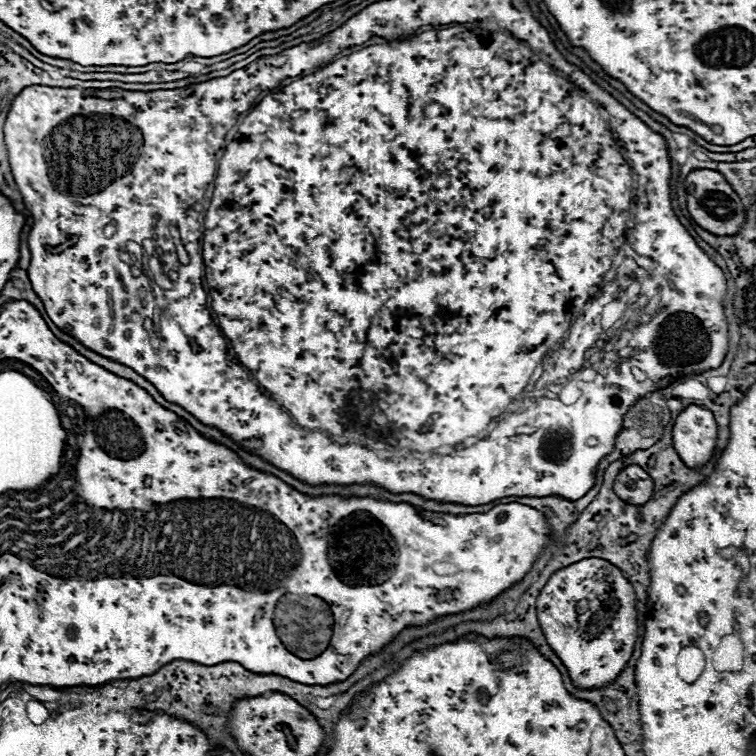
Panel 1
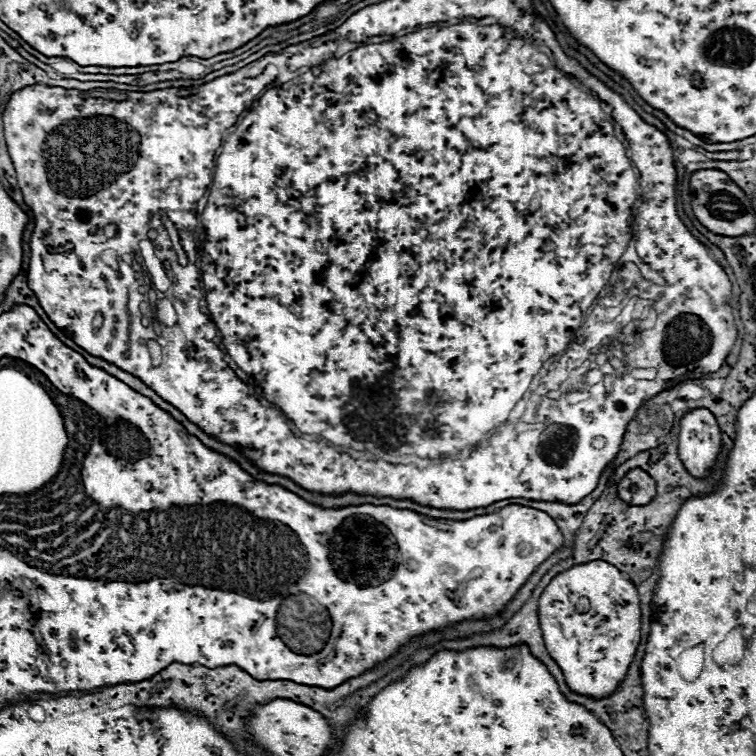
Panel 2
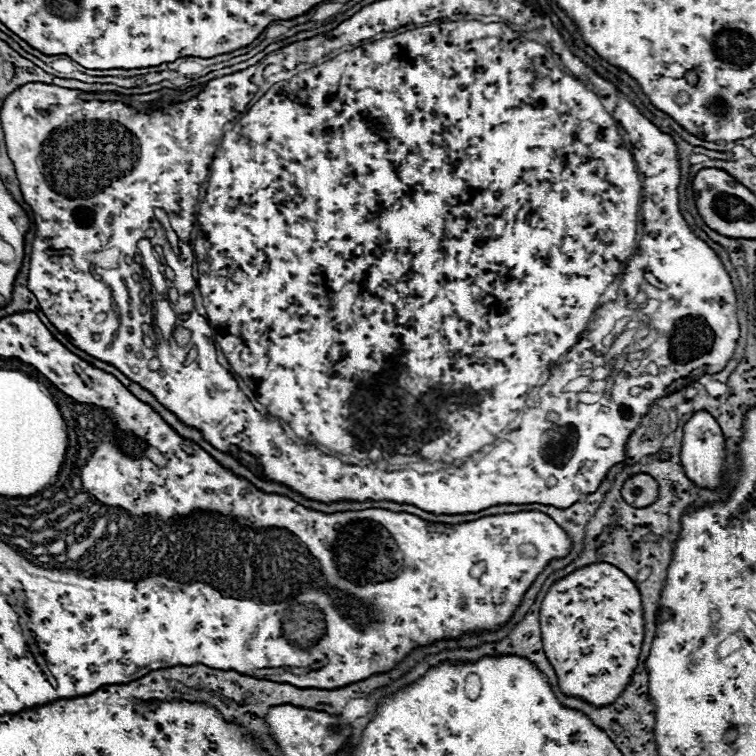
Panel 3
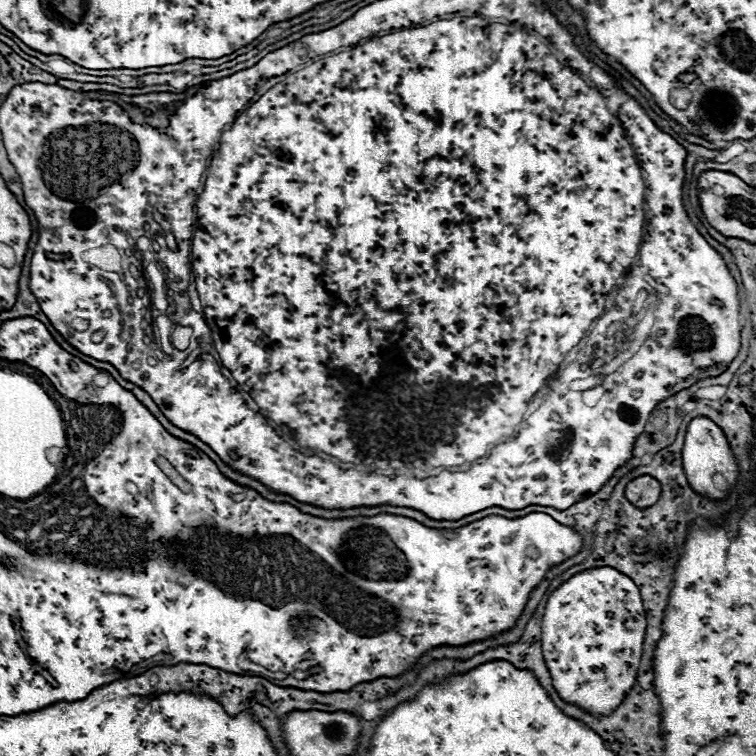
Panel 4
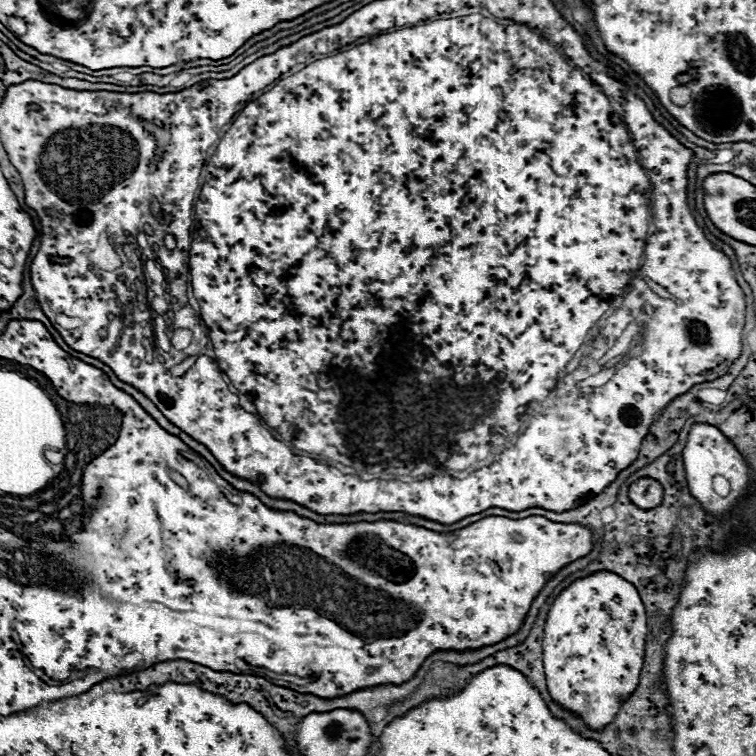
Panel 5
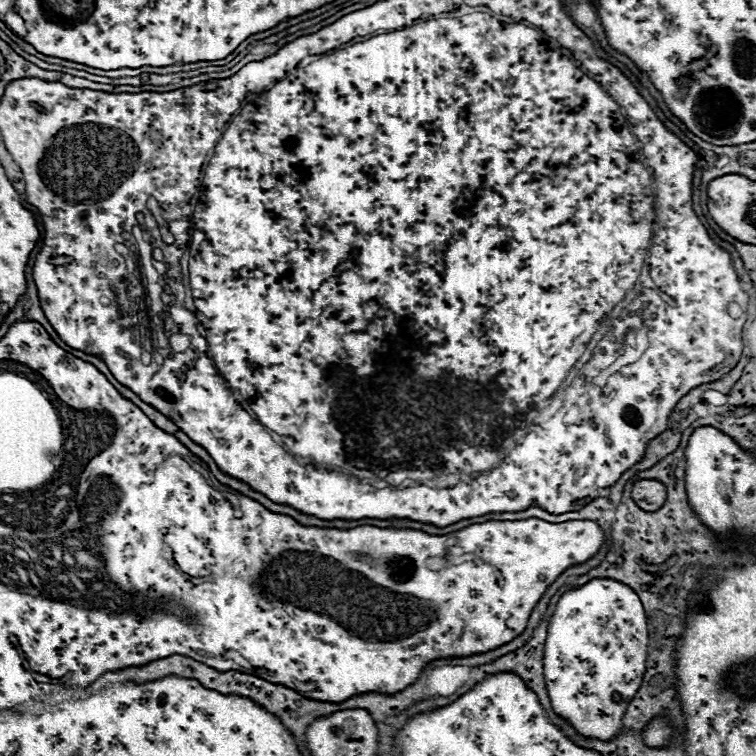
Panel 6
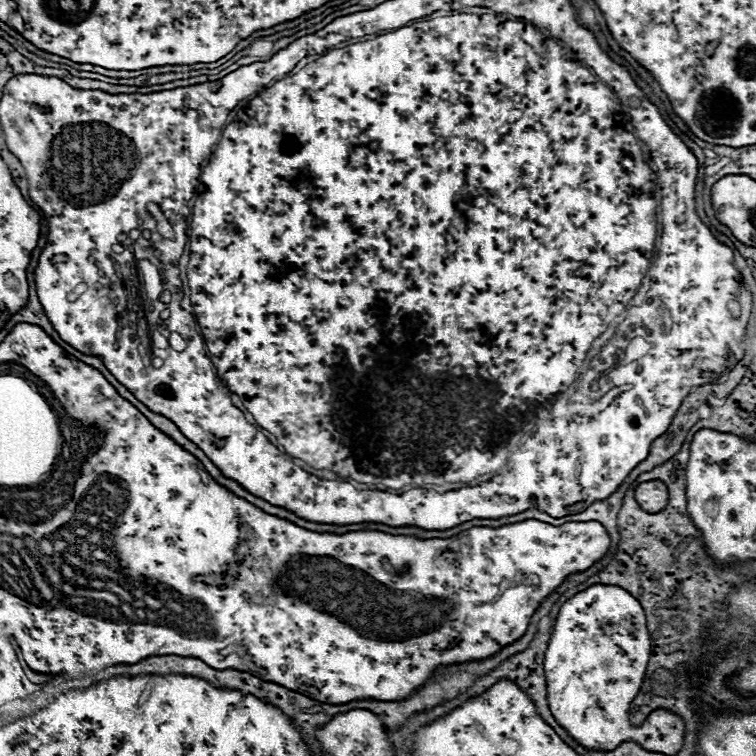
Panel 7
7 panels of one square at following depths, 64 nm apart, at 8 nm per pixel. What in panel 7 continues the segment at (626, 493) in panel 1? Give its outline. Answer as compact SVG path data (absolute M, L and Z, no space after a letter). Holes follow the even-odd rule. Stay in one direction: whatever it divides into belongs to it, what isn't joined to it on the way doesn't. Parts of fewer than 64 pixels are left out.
M660 480L638 484L634 494L636 494L636 502L646 512L660 512L668 504L668 488Z

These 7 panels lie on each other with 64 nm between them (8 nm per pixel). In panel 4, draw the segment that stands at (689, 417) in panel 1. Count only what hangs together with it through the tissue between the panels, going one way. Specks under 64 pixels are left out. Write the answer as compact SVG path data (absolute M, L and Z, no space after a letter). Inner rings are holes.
M696 416L686 430L686 438L684 438L684 448L682 448L682 466L686 472L686 478L690 480L690 486L696 492L702 492L702 496L708 496L712 500L724 500L738 481L738 468L732 456L732 450L726 442L724 432L706 416ZM721 474L728 484L730 489L727 493L719 490L714 483L714 476Z

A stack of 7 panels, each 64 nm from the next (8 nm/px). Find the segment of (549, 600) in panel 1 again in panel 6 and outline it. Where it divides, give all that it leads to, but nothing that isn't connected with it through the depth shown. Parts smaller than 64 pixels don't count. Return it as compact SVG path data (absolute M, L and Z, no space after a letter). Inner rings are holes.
M594 578L562 594L548 622L548 636L544 644L544 676L554 712L572 722L584 736L602 740L616 736L620 732L626 704L630 702L630 696L634 696L634 692L640 688L646 664L646 648L646 614L638 594L630 586L614 578Z

